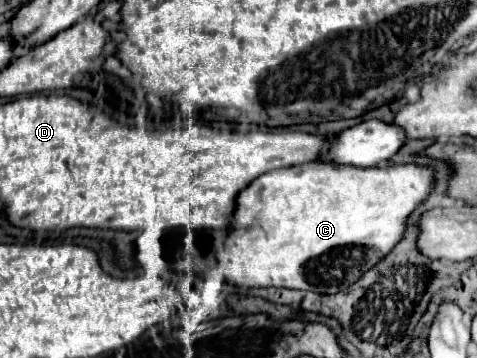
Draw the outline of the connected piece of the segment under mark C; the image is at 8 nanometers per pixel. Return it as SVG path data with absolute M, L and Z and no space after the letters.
M312 160L306 164L298 166L288 166L280 170L272 170L260 178L256 178L248 190L240 194L240 200L236 200L236 224L232 232L228 234L224 242L224 252L218 254L218 266L216 270L232 284L236 286L248 286L248 288L258 288L258 286L282 286L282 288L296 288L296 290L310 290L318 294L336 294L340 290L346 290L354 282L358 282L368 270L372 270L380 260L384 260L396 244L404 238L406 232L406 222L408 216L432 194L436 186L436 172L432 166L422 166L422 164L388 164L388 166L372 166L372 168L360 168L360 166L350 166L350 164L332 164L328 160Z

